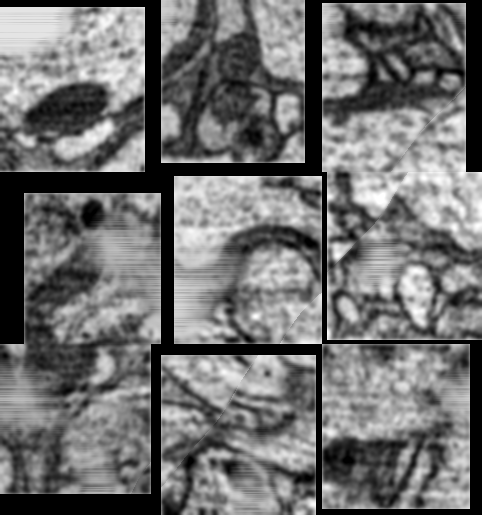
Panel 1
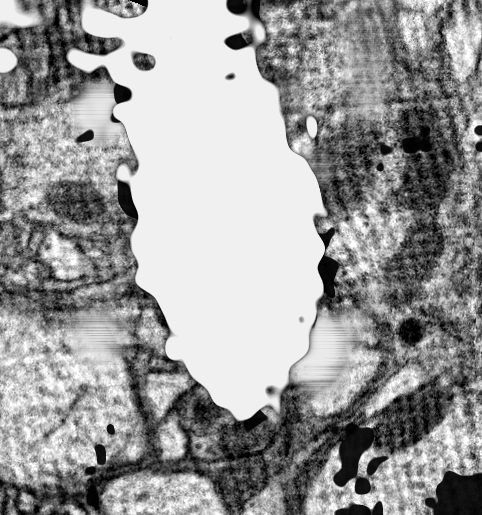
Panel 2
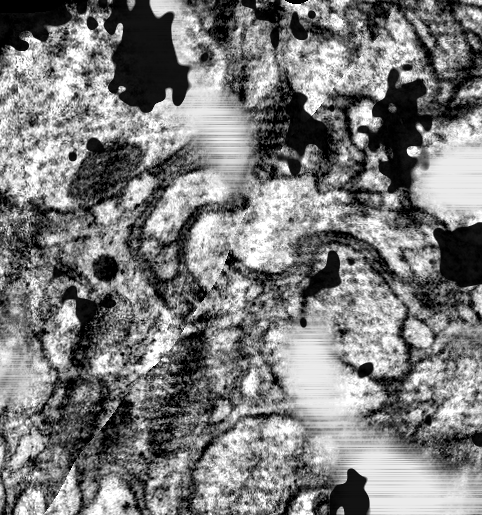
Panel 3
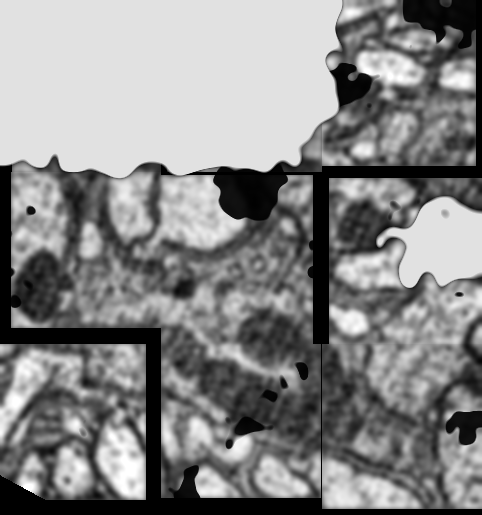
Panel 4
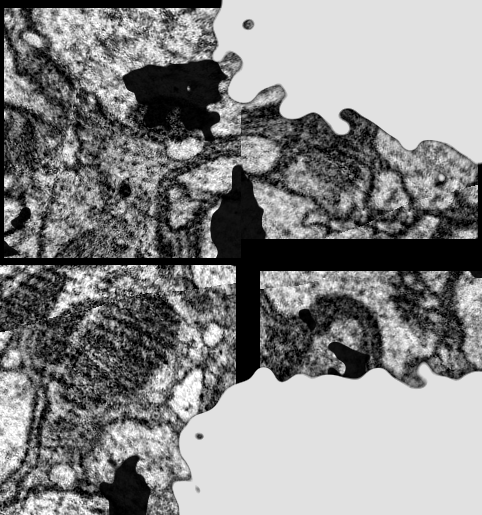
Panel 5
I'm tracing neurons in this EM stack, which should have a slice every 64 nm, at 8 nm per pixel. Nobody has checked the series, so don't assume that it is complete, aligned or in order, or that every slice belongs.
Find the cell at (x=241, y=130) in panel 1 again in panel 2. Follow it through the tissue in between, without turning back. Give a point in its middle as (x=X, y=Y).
(x=227, y=428)

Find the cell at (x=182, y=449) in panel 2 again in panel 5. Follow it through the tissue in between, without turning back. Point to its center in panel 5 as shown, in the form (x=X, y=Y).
(x=389, y=196)

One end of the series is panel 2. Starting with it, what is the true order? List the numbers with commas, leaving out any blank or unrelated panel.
2, 1, 3, 5, 4

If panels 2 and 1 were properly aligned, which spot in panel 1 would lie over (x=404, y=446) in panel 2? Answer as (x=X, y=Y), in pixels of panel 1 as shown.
(x=64, y=92)

